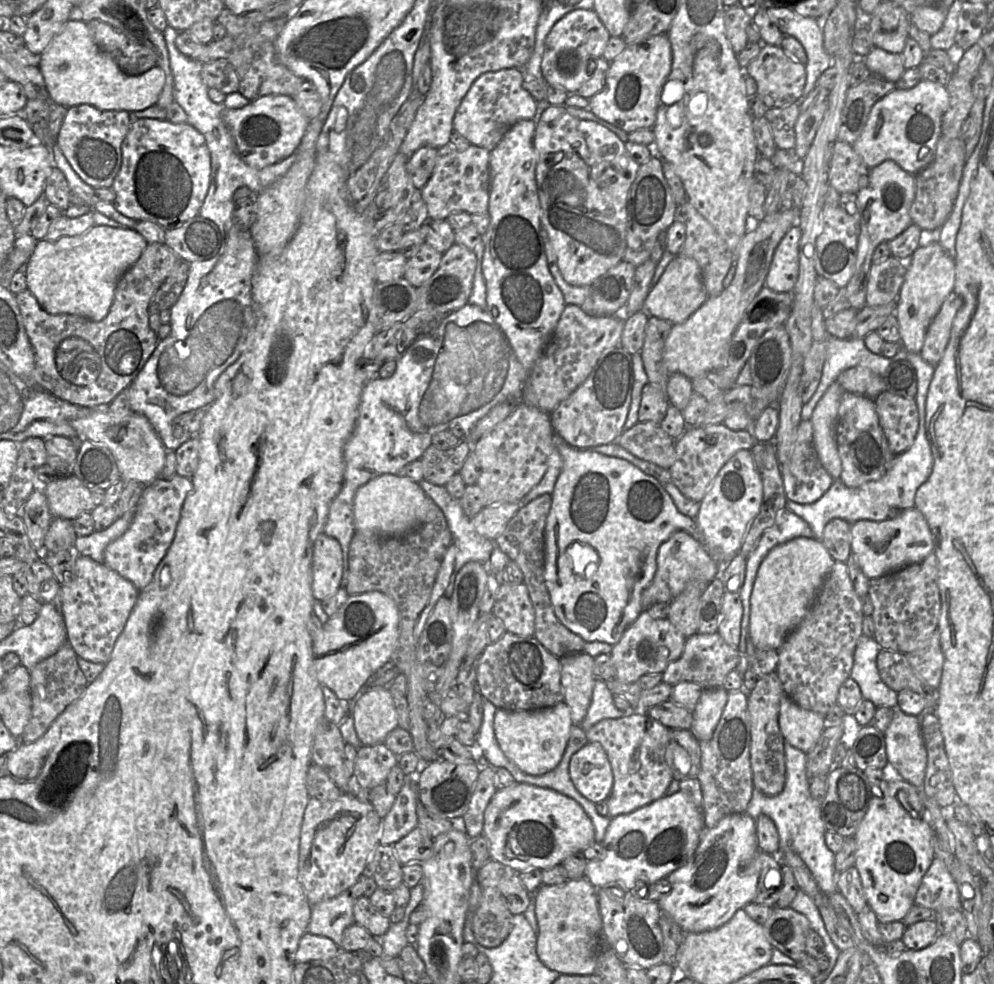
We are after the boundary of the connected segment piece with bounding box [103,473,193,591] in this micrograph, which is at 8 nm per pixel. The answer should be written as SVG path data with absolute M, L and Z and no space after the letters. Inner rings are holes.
M176 473L171 478L159 477L146 486L133 509L129 528L106 547L103 563L129 580L139 591L147 587L173 541L183 502L192 487L191 478Z

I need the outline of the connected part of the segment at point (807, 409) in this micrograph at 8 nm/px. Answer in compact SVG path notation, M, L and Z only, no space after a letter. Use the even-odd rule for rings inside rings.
M828 334L826 340L827 351L821 380L811 399L802 407L801 421L811 419L817 403L842 371L850 367L863 366L883 376L891 363L907 360L908 352L902 347L893 357L886 358L869 351L863 338L839 339Z

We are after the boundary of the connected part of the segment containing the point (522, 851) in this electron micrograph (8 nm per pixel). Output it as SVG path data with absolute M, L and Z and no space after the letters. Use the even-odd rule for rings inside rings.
M514 782L496 790L484 812L483 834L489 842L490 858L522 872L531 868L546 870L559 866L577 852L583 852L595 842L595 829L590 817L574 799L555 790L527 783Z

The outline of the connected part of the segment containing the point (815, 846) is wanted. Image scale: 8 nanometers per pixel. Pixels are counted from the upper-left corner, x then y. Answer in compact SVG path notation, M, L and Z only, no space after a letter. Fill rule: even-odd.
M784 740L786 781L784 789L776 796L767 796L753 789L746 813L754 820L766 815L773 820L779 835L779 851L793 851L809 868L821 892L826 895L838 891L835 870L835 853L825 843L826 828L821 815L821 803L810 794L810 780L806 772L806 753Z

